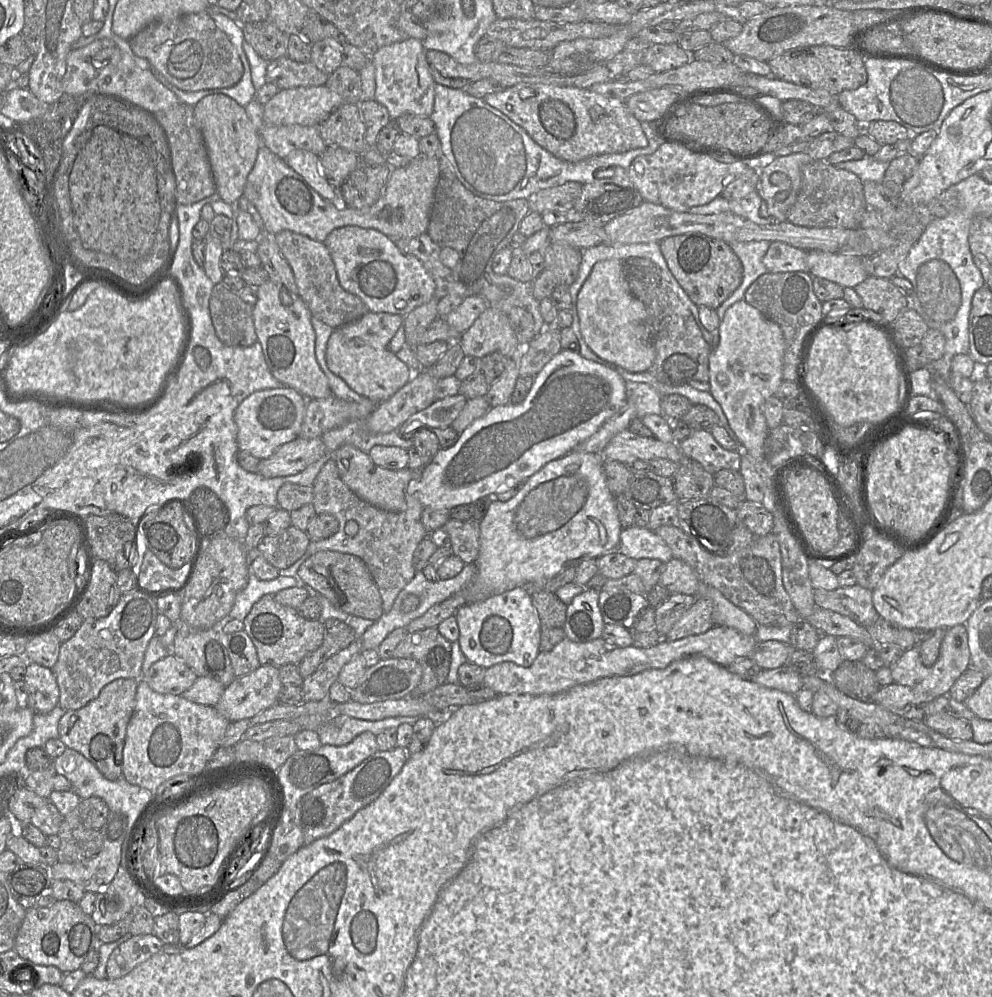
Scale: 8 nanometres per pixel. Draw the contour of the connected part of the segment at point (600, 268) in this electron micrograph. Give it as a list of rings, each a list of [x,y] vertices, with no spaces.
[[[608,259],[597,262],[578,293],[577,310],[581,334],[593,353],[632,373],[648,371],[655,360],[656,352],[646,327],[647,311],[637,299],[626,280],[623,261]]]

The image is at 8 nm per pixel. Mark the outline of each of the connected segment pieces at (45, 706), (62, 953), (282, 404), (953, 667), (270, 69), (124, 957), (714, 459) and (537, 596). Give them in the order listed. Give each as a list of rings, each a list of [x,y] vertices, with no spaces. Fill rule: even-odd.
[[[28,663],[24,676],[28,707],[35,714],[51,712],[59,703],[59,687],[53,671],[36,663]]]
[[[56,900],[48,907],[26,910],[25,918],[16,936],[14,949],[18,955],[35,964],[55,966],[64,974],[78,970],[102,945],[97,933],[97,924],[85,914],[78,903]]]
[[[290,387],[259,390],[246,397],[234,411],[239,450],[261,459],[269,458],[281,445],[299,437],[307,399]]]
[[[965,624],[947,629],[940,647],[938,660],[933,666],[923,665],[920,658],[920,646],[905,650],[896,664],[890,666],[894,683],[911,687],[934,697],[948,695],[956,680],[971,667],[971,653],[968,646],[968,632]]]
[[[288,56],[270,61],[266,70],[266,81],[280,90],[296,87],[322,86],[329,75],[317,68],[311,61],[296,62]]]
[[[154,934],[133,935],[111,953],[107,962],[107,978],[126,976],[135,967],[158,953],[164,943]]]
[[[694,430],[692,435],[677,444],[684,458],[698,461],[710,474],[722,469],[740,470],[742,449],[724,449],[710,431]]]
[[[543,590],[531,591],[531,597],[542,627],[564,627],[568,605],[563,603],[553,592]]]

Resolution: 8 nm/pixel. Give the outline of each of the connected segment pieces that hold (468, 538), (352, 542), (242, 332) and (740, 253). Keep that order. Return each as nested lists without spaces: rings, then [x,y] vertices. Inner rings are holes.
[[[449,519],[440,529],[449,535],[453,555],[459,557],[465,564],[475,563],[480,549],[479,522]]]
[[[331,457],[321,468],[313,485],[313,505],[316,514],[328,513],[339,522],[339,530],[331,537],[311,541],[305,559],[320,551],[347,553],[361,558],[367,565],[379,589],[384,613],[389,612],[400,591],[416,575],[413,565],[414,552],[422,540],[430,534],[421,518],[424,506],[418,499],[421,470],[412,471],[412,480],[406,488],[407,508],[402,512],[379,509],[358,497],[341,480],[335,460]]]
[[[222,281],[212,289],[209,310],[216,335],[225,345],[247,347],[258,340],[253,305],[243,301]]]
[[[763,240],[759,242],[734,242],[727,244],[730,245],[742,263],[743,280],[735,292],[716,309],[720,321],[722,321],[730,306],[738,301],[744,300],[745,292],[750,285],[761,275],[768,273],[763,259],[771,242]]]

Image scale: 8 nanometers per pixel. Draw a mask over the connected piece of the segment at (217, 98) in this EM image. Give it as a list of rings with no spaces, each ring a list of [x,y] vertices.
[[[212,94],[194,105],[195,122],[207,150],[216,192],[231,204],[243,195],[248,174],[256,161],[261,143],[260,132],[248,117],[245,107],[224,94]]]

